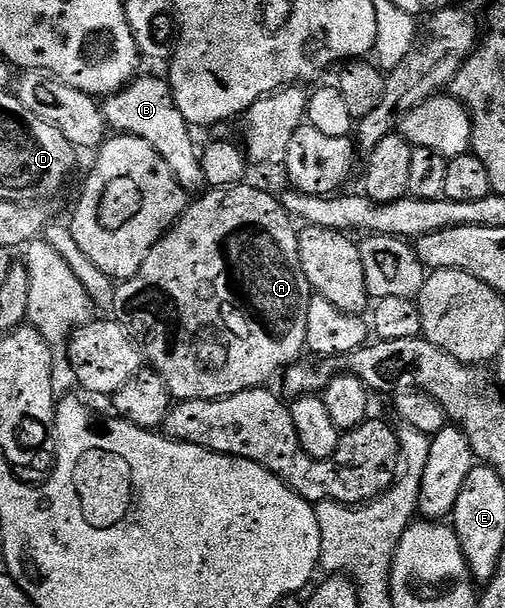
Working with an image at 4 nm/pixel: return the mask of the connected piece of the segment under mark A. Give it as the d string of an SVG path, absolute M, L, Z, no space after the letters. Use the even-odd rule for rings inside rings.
M246 182L231 188L212 189L200 195L197 198L199 200L194 203L192 201L186 207L176 226L166 232L164 238L150 250L143 266L139 266L139 274L116 285L111 309L112 319L124 326L137 341L148 367L154 368L163 378L163 382L167 382L167 390L171 390L174 401L218 400L268 385L272 376L280 377L286 368L290 368L304 357L301 355L306 355L307 306L315 293L307 282L307 274L303 274L303 266L299 262L299 232L280 199L251 184Z

